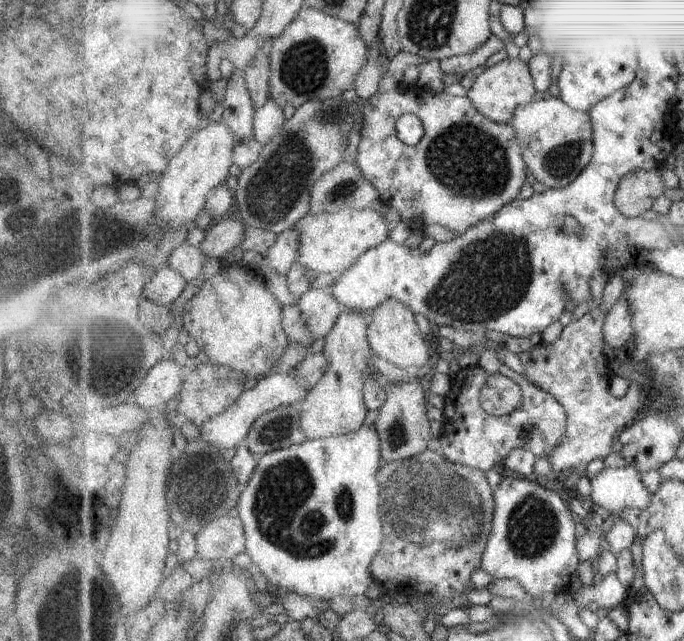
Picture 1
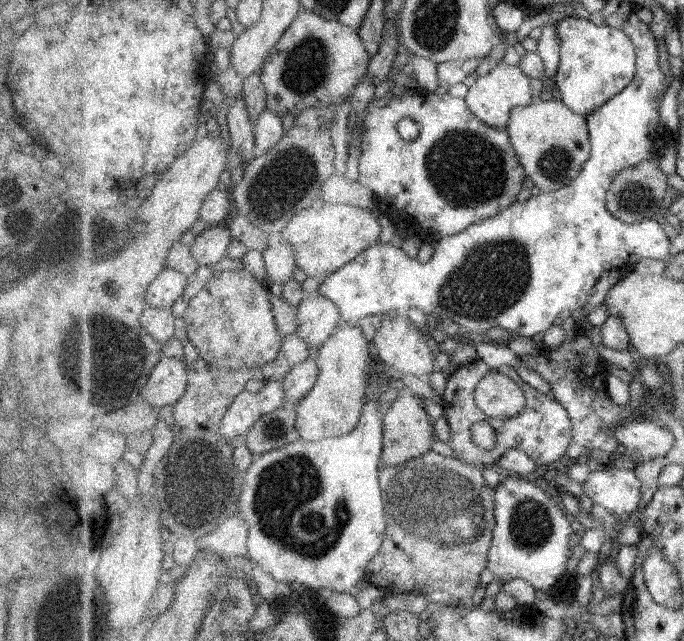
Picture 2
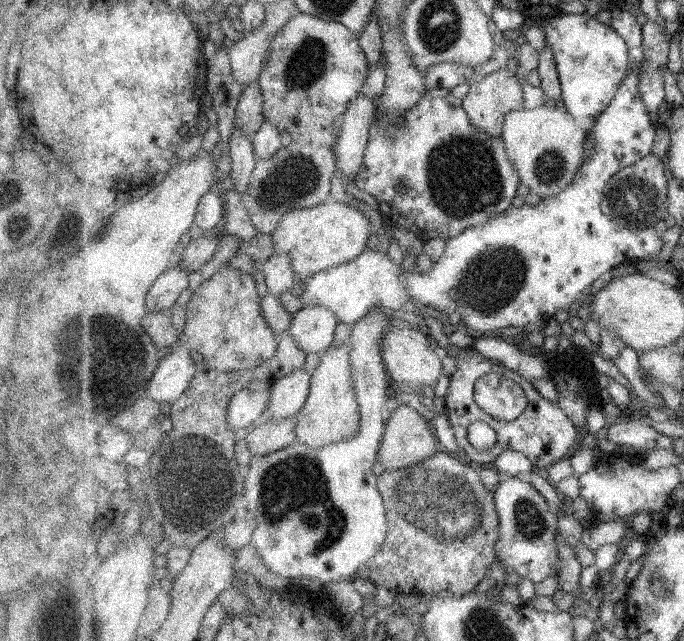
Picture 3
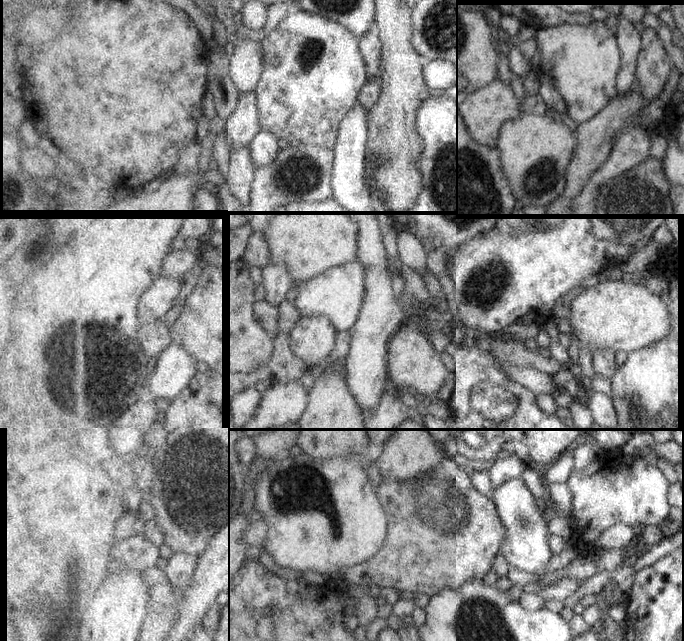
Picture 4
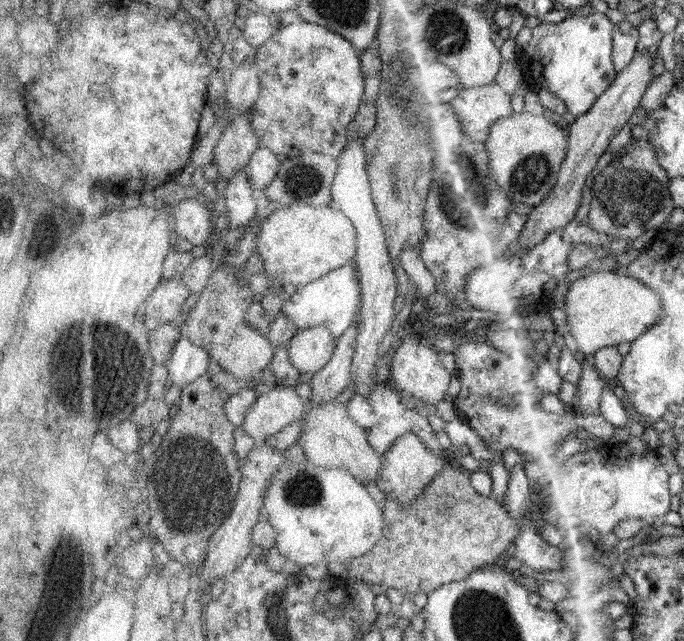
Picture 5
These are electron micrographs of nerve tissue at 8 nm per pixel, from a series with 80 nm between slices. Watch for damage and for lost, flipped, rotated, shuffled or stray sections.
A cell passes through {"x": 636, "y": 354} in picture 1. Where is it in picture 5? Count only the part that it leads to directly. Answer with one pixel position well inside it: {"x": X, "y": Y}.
{"x": 605, "y": 308}

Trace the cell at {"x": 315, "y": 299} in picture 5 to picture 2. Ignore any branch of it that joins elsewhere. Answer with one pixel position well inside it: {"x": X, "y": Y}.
{"x": 519, "y": 271}

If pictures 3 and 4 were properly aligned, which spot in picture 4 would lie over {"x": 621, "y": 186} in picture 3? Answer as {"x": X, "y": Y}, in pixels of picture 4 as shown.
{"x": 622, "y": 191}

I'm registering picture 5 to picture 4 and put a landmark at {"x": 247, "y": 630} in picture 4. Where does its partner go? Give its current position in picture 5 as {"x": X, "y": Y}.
{"x": 246, "y": 631}

